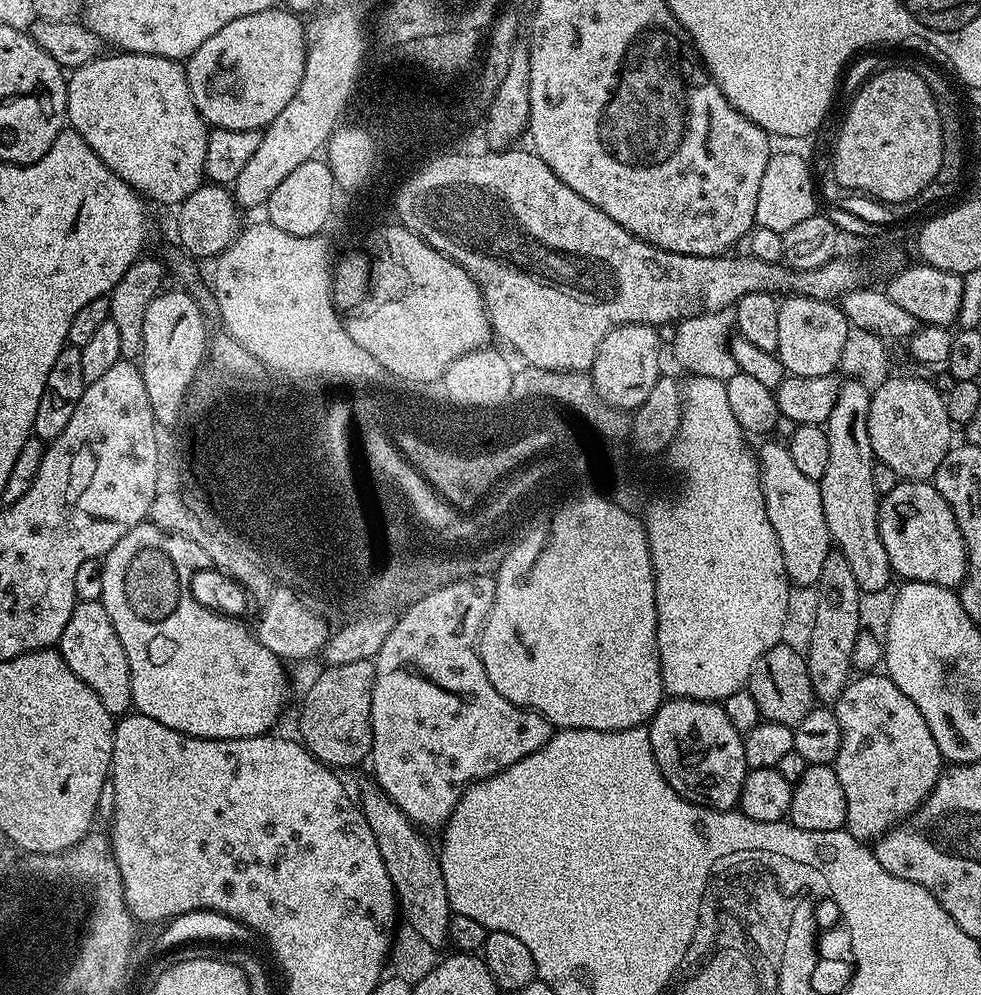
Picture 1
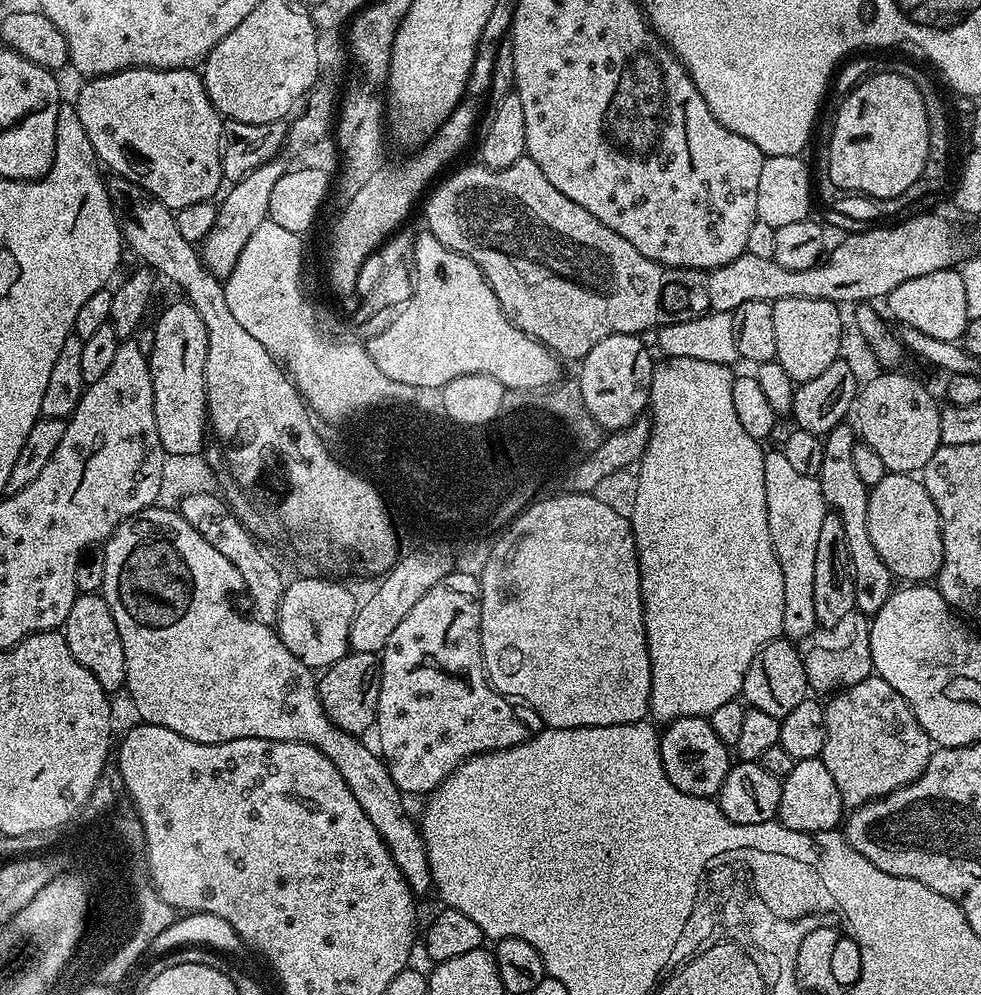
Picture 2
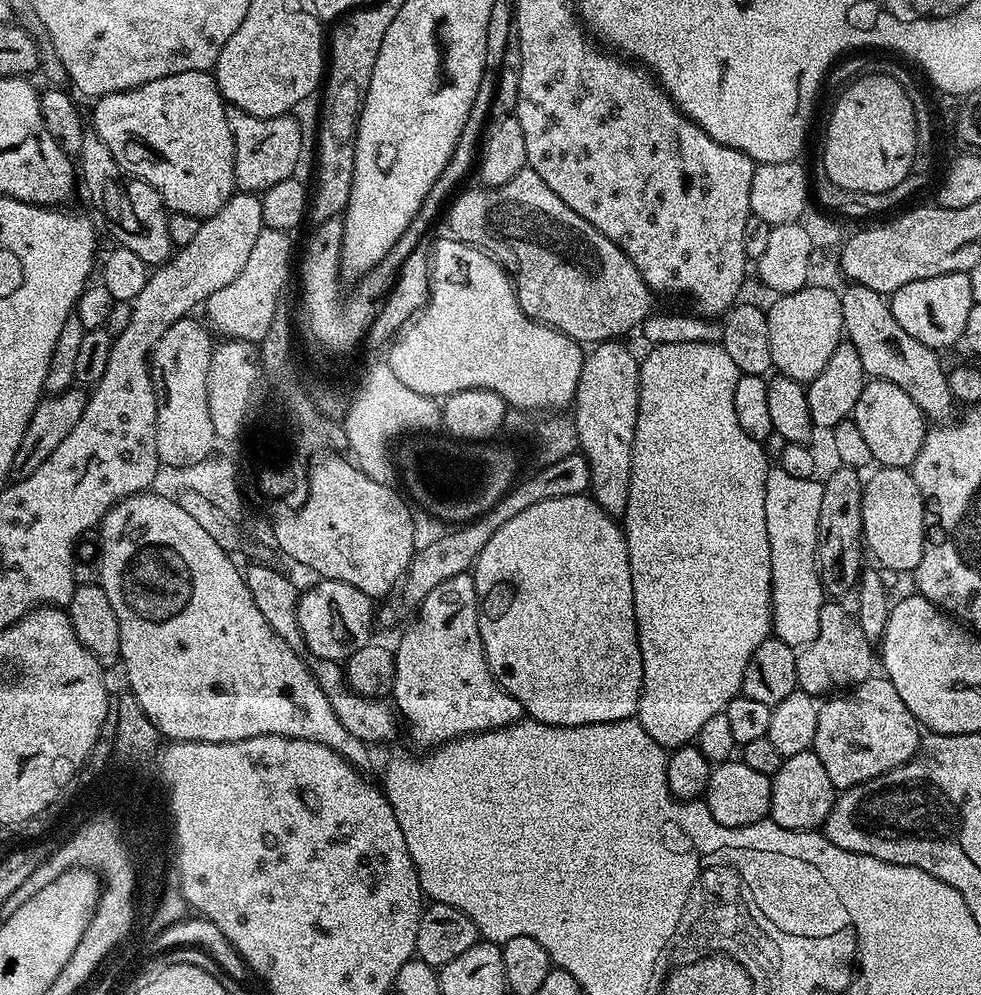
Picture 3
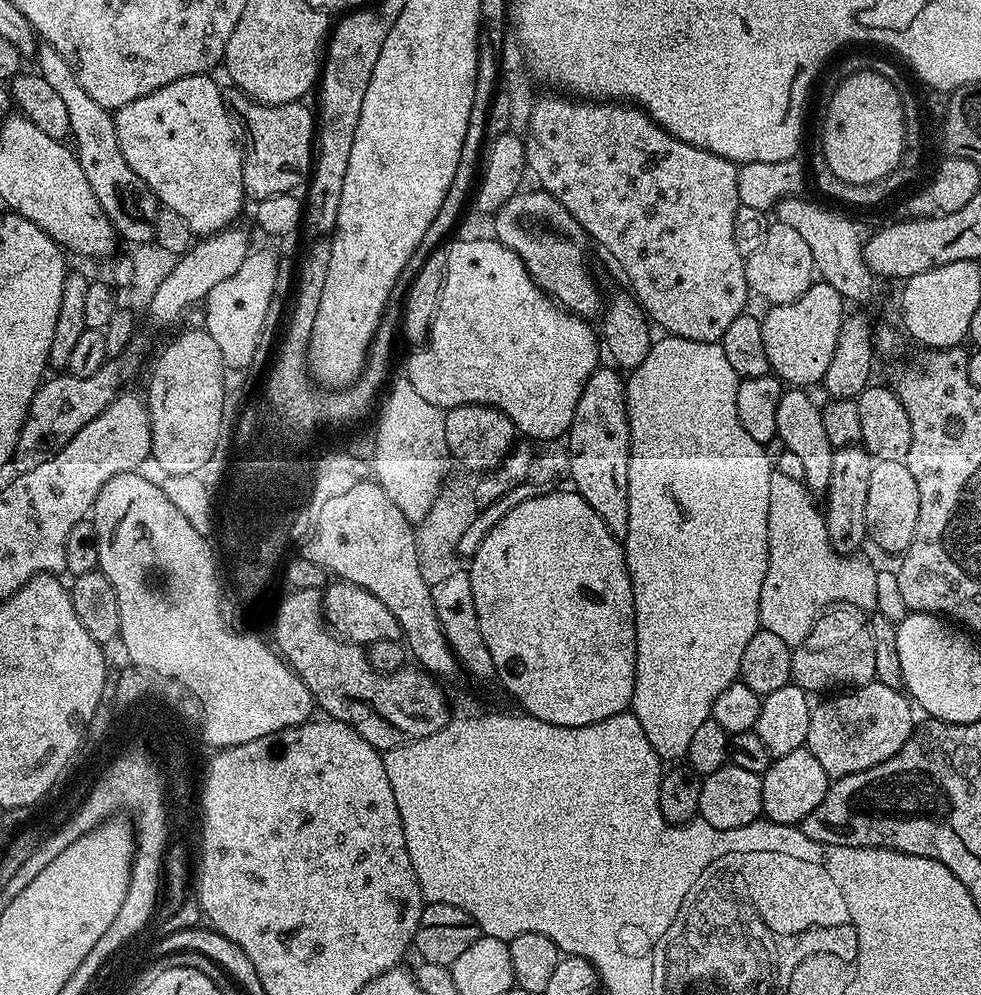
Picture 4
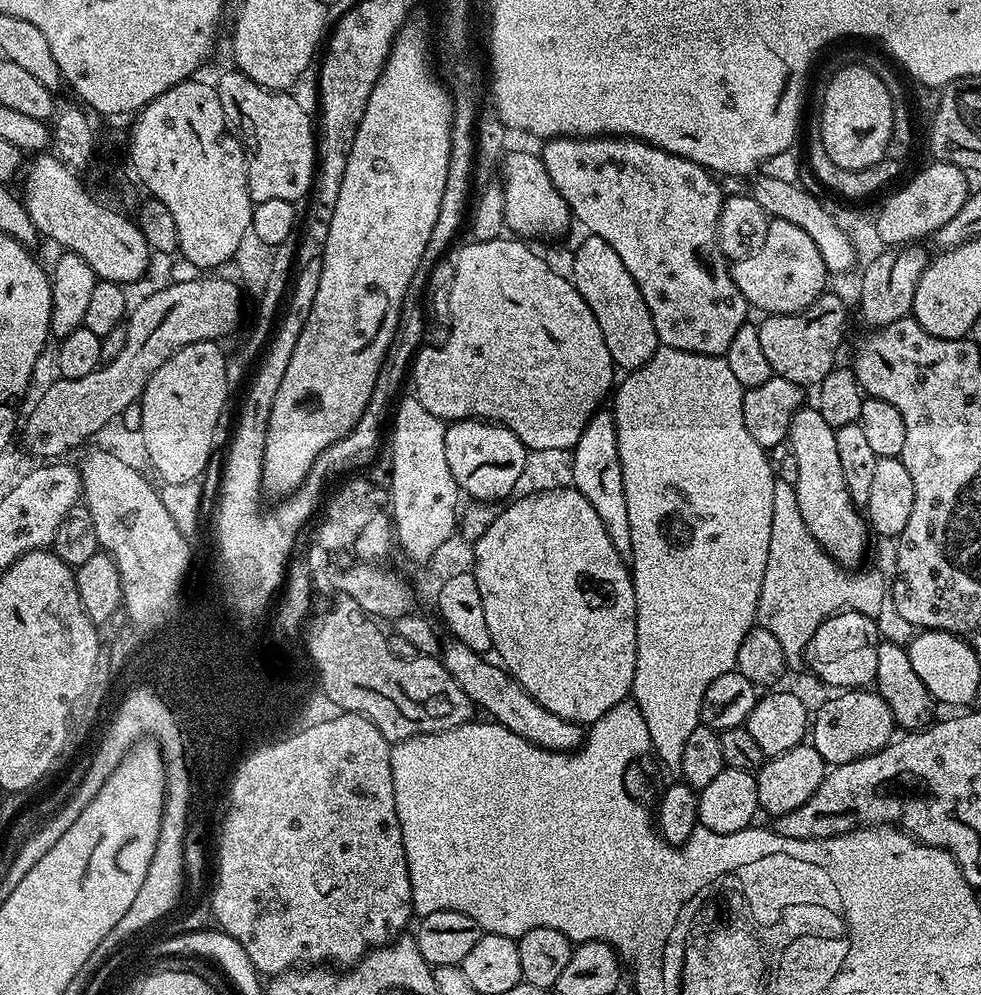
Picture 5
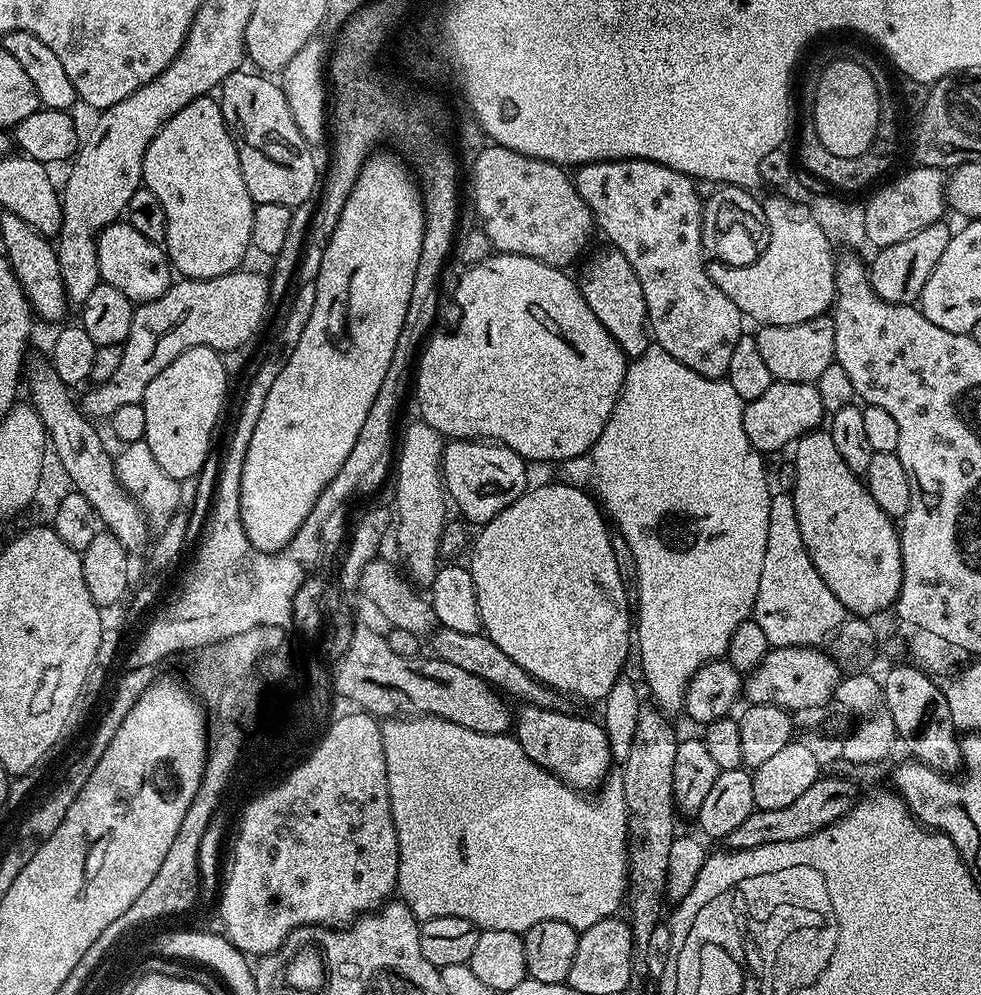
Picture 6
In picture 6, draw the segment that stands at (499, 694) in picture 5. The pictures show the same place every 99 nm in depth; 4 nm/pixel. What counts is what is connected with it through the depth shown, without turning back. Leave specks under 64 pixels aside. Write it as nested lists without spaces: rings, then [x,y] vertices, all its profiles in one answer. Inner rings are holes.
[[[524,704],[521,707],[521,712],[518,712],[518,715],[514,720],[514,735],[516,740],[522,746],[522,750],[526,750],[526,754],[530,758],[530,762],[534,762],[539,766],[543,772],[549,772],[551,776],[558,777],[561,782],[563,782],[567,787],[575,788],[577,792],[581,794],[591,793],[591,788],[596,788],[600,783],[603,782],[604,779],[608,776],[608,771],[612,768],[612,763],[614,763],[614,757],[612,755],[612,747],[610,746],[610,742],[608,741],[608,734],[604,731],[603,723],[597,722],[596,724],[592,720],[587,720],[584,716],[571,716],[568,712],[555,712],[555,707],[549,706],[546,708],[539,708],[534,704]]]

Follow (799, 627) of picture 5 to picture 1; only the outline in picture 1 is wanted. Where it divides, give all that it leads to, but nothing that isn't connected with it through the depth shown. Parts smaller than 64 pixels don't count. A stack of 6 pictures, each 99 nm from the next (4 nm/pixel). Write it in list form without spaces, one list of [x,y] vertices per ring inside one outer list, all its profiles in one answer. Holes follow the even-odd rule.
[[[787,443],[762,445],[758,448],[758,463],[766,514],[770,518],[770,526],[774,526],[774,534],[778,534],[778,546],[782,546],[788,579],[795,587],[797,584],[800,588],[811,589],[820,581],[822,562],[826,562],[830,551],[820,485],[798,470],[794,458],[790,458]]]

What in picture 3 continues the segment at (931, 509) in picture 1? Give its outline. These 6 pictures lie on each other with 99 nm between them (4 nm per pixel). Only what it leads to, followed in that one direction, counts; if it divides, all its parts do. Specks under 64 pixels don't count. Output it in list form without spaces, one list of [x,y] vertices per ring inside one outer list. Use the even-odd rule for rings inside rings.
[[[877,467],[875,471],[872,477],[864,480],[862,498],[864,547],[870,553],[871,559],[873,556],[877,560],[875,563],[885,573],[915,573],[924,553],[926,535],[924,499],[909,469]]]

